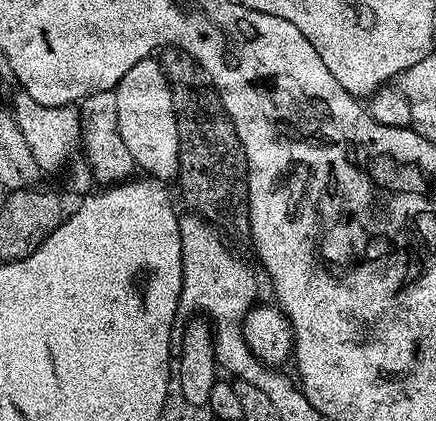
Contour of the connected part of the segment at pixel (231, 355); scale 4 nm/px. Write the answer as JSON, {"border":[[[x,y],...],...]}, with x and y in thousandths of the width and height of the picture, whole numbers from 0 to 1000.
{"border":[[[447,508],[413,511],[413,561],[417,563],[417,696],[413,727],[427,741],[470,739],[479,748],[491,789],[495,860],[541,900],[573,905],[592,924],[622,931],[624,891],[599,862],[560,808],[560,758],[578,736],[587,710],[587,653],[514,580],[502,546],[475,520]]]}

